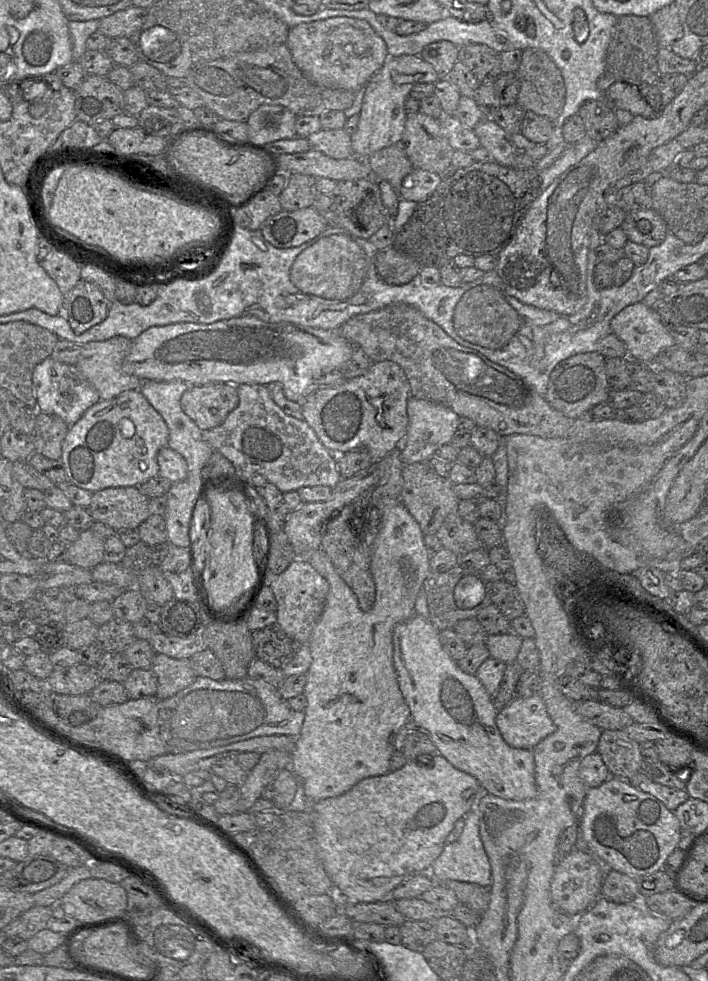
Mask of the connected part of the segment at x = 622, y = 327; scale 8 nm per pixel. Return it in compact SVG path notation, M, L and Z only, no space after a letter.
M637 302L622 309L611 320L611 332L625 344L632 360L653 364L662 352L676 346L671 329L662 322L656 309Z

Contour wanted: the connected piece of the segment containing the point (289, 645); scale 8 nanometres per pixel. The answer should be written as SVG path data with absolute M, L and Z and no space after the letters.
M277 623L253 631L251 638L255 657L279 669L299 645Z

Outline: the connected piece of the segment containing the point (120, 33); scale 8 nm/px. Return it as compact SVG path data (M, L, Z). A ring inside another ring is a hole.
M129 5L106 17L99 19L98 31L106 37L130 37L143 24L147 16L147 9Z

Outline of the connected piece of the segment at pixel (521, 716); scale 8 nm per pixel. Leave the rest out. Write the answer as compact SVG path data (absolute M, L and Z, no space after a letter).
M539 694L516 696L508 705L498 709L496 725L509 746L526 750L533 750L557 728Z

